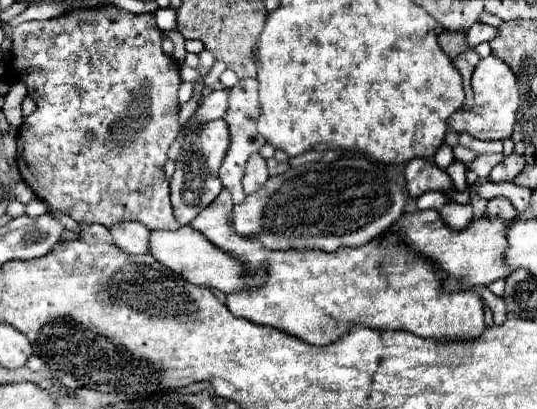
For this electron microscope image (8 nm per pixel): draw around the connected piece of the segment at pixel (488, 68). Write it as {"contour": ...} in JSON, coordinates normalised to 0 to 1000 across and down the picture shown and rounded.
{"contour":[[[911,137],[903,147],[892,147],[881,191],[877,191],[877,220],[881,220],[881,244],[885,254],[877,259],[877,269],[851,269],[840,289],[836,289],[836,313],[844,313],[851,328],[877,328],[881,337],[896,337],[896,342],[940,342],[952,333],[955,303],[959,303],[959,284],[963,284],[963,264],[966,264],[966,215],[963,215],[963,196],[959,181],[952,176],[952,166],[929,147],[926,137]]]}

